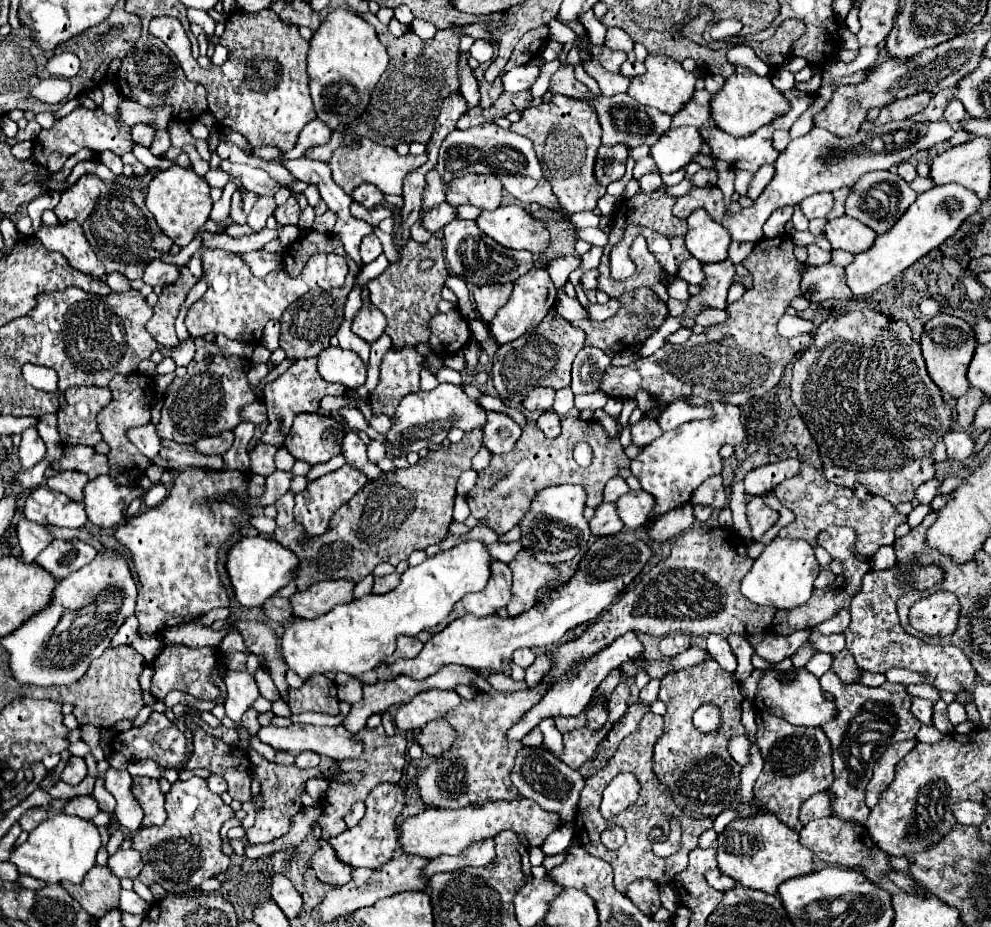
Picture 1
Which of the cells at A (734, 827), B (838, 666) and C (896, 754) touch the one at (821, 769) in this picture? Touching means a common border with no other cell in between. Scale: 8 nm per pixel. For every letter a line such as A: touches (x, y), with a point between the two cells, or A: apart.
A: touches (781, 820)
B: apart
C: apart

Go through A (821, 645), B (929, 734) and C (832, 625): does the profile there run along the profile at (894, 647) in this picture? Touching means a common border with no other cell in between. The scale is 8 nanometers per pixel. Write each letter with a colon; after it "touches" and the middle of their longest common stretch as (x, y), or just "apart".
A: touches (844, 640)
B: apart
C: touches (849, 620)

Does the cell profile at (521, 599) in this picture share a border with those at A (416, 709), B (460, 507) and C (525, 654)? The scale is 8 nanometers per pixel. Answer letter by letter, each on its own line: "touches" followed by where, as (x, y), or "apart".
A: apart
B: apart
C: apart

